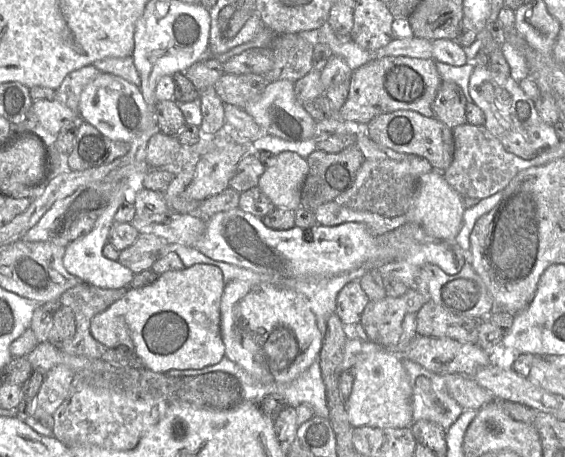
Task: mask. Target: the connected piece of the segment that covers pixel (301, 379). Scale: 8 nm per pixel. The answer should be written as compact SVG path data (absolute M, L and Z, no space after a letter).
M319 358L296 379L278 385L277 393L270 393L270 395L280 396L286 406L297 407L300 404L309 404L315 416L329 417L326 388L321 374Z

